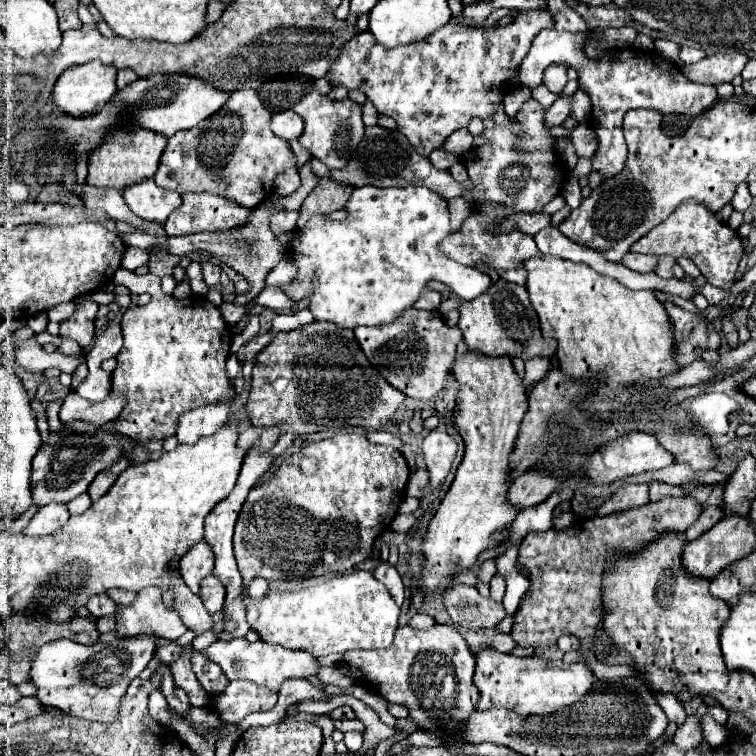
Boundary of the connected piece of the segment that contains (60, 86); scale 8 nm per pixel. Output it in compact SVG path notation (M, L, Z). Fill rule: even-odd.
M90 62L68 68L54 84L54 102L62 112L86 116L98 112L116 92L116 68L102 62Z

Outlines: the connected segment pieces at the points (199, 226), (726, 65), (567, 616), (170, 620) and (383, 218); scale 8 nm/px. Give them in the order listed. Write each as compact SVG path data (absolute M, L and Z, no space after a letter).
M188 192L186 196L182 196L182 206L176 208L176 212L172 212L172 216L166 220L164 228L166 228L168 236L184 236L184 234L196 234L196 232L226 232L226 230L244 226L250 216L252 216L250 208L244 208L224 196Z
M742 52L714 54L714 56L706 56L704 60L700 60L696 64L684 66L684 74L692 82L718 86L722 82L732 82L732 78L742 72L746 62L748 62L748 58Z
M668 498L662 500L662 504L646 504L642 508L630 510L630 512L616 512L604 518L584 518L574 524L570 524L564 530L550 528L548 532L530 532L522 544L518 554L518 564L528 570L530 588L526 596L520 600L520 608L514 616L512 632L510 636L514 642L522 648L552 648L556 646L556 640L564 634L572 634L578 640L592 640L598 624L602 622L606 608L602 602L602 576L604 576L604 562L614 552L628 552L636 554L642 548L646 548L650 542L658 540L662 534L682 534L688 530L688 526L698 520L702 512L702 506L696 504L692 498Z
M160 588L140 590L132 606L120 606L122 620L116 620L116 634L136 636L142 632L154 632L160 638L176 640L188 628L182 624L180 616L162 604Z
M368 184L354 188L350 200L346 202L346 210L348 216L342 222L330 222L326 216L310 218L306 228L298 230L300 244L290 250L290 256L298 264L300 272L298 280L286 290L286 294L294 300L302 300L312 288L316 288L308 306L314 320L328 320L342 328L388 324L390 320L396 320L404 308L414 306L426 288L426 282L432 278L446 284L462 300L474 300L488 290L488 274L476 268L466 268L438 252L438 244L446 238L446 234L450 234L448 202L428 188L378 188Z

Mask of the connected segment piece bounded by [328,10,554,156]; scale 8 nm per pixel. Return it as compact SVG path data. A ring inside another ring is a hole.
M522 10L522 12L514 12L512 16L514 16L514 20L512 20L510 24L506 24L506 26L492 26L492 28L474 28L474 26L446 24L446 26L442 26L438 32L434 32L432 36L428 36L426 40L420 40L420 42L414 42L414 44L406 44L406 46L398 46L398 48L392 48L392 50L378 46L378 42L374 40L374 36L370 36L370 32L356 34L350 42L346 42L346 44L340 48L336 60L330 64L328 80L330 80L332 86L344 86L346 90L358 88L360 92L364 92L366 98L376 106L378 114L386 114L386 116L390 116L390 118L396 120L398 130L408 138L408 142L416 148L416 152L420 152L422 156L430 156L432 150L442 148L442 144L446 142L446 138L448 138L452 132L456 132L456 130L460 130L460 128L466 128L466 126L470 124L472 118L482 118L482 120L486 120L486 118L492 118L492 116L494 116L494 112L498 110L498 106L500 106L500 102L502 102L502 98L504 98L504 94L506 94L508 72L510 72L510 78L512 78L512 74L518 72L522 60L526 58L526 52L528 52L530 46L532 46L532 40L536 38L536 34L538 34L540 30L544 30L544 28L554 28L554 14L552 14L550 10Z

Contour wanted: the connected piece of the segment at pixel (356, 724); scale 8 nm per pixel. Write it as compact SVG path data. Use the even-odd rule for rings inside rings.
M334 720L335 728L343 733L347 731L358 731L364 734L365 727L364 724L358 720Z

